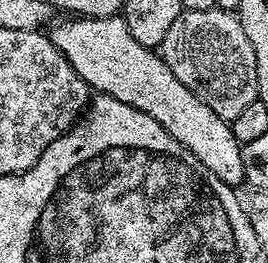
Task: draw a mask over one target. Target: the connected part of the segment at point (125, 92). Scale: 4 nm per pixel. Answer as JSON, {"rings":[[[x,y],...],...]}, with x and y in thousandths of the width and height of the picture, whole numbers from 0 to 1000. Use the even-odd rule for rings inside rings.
{"rings":[[[280,61],[246,76],[261,80],[220,76],[183,114],[187,160],[228,194],[239,224],[254,224],[254,240],[269,240],[284,285],[299,285],[299,300],[313,300],[313,316],[336,327],[354,357],[418,361],[418,376],[448,376],[448,392],[478,392],[478,407],[507,407],[567,437],[567,452],[582,452],[582,468],[597,468],[597,483],[612,483],[612,498],[627,498],[642,529],[701,559],[701,574],[716,574],[716,589],[731,589],[731,605],[746,605],[746,620],[761,620],[761,635],[776,635],[776,650],[791,650],[791,665],[806,665],[806,681],[821,681],[836,700],[888,711],[888,700],[899,707],[914,692],[907,555],[858,490],[858,464],[806,437],[806,422],[791,422],[776,392],[761,392],[728,354],[701,346],[701,331],[687,331],[687,316],[672,316],[672,300],[642,285],[642,270],[578,190],[541,186],[522,163],[507,163],[507,148],[493,148],[466,61]]]}

